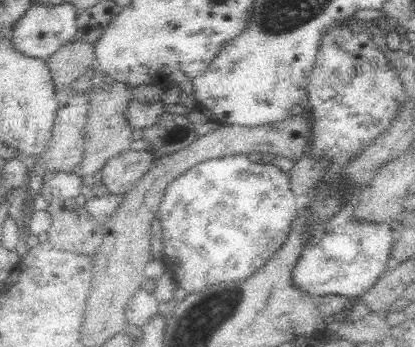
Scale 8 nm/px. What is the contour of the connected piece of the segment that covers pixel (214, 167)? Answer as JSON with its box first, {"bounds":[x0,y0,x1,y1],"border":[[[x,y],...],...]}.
{"bounds":[155,154,302,294],"border":[[[246,154],[221,156],[198,163],[195,167],[190,167],[185,173],[178,175],[164,193],[155,217],[156,226],[163,236],[162,261],[166,265],[166,269],[172,273],[178,287],[185,290],[187,294],[203,293],[207,287],[211,287],[215,283],[231,283],[231,281],[247,279],[249,275],[253,275],[255,271],[261,269],[287,241],[292,221],[302,206],[302,201],[292,191],[289,172],[278,169],[269,159],[247,156]]]}

